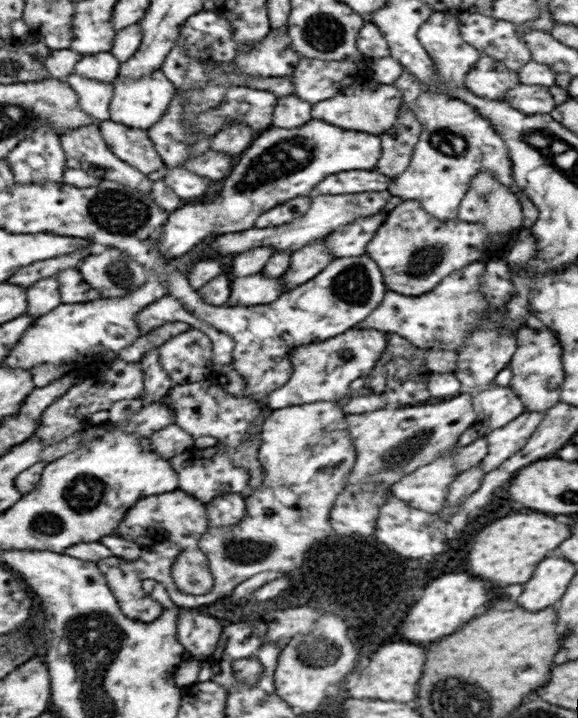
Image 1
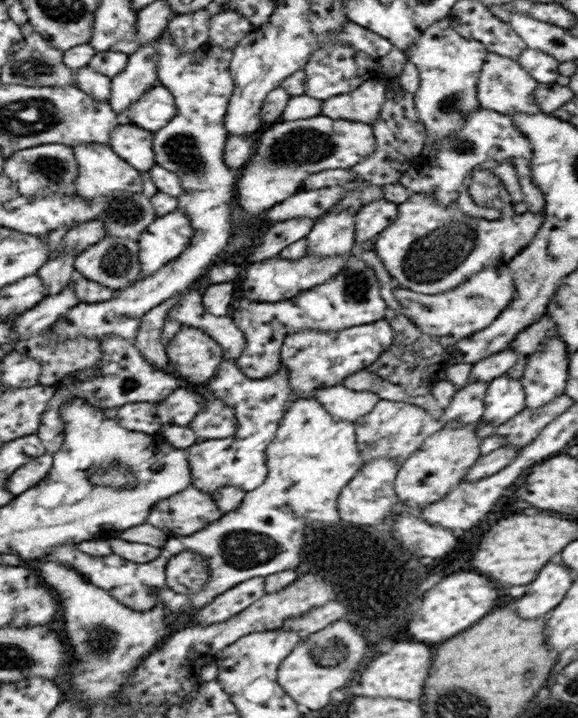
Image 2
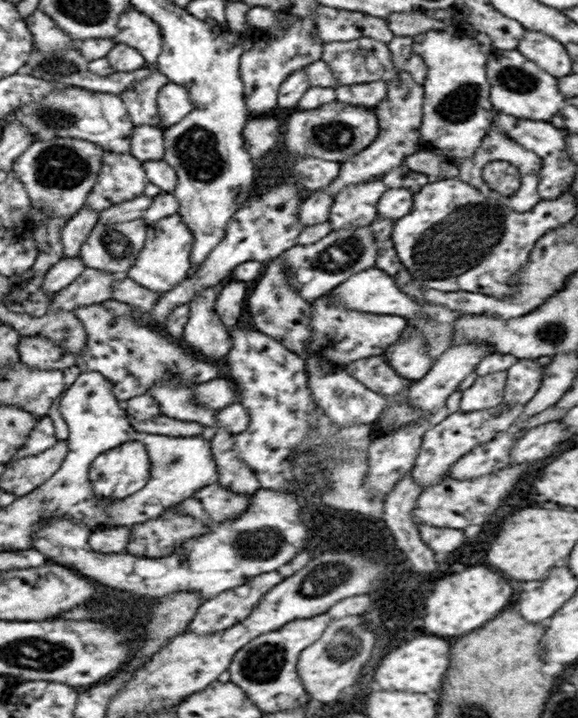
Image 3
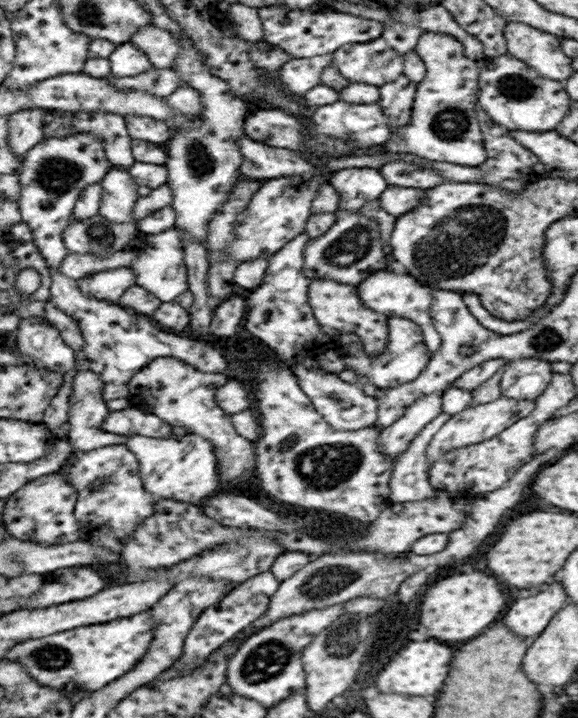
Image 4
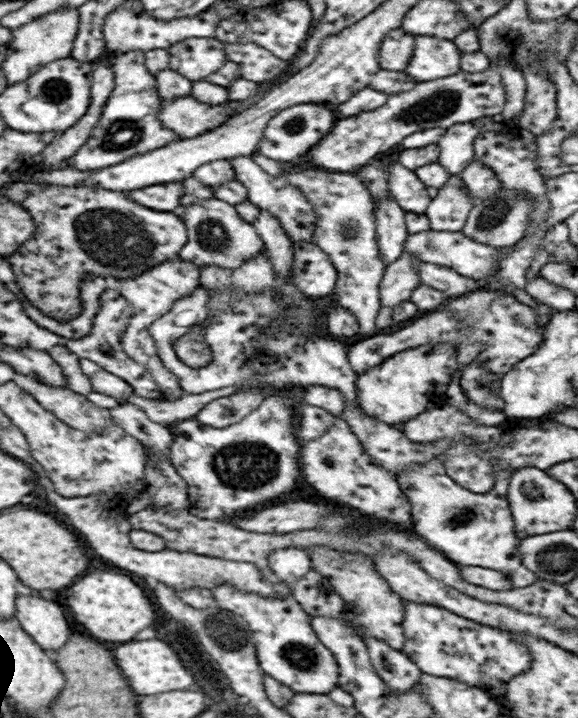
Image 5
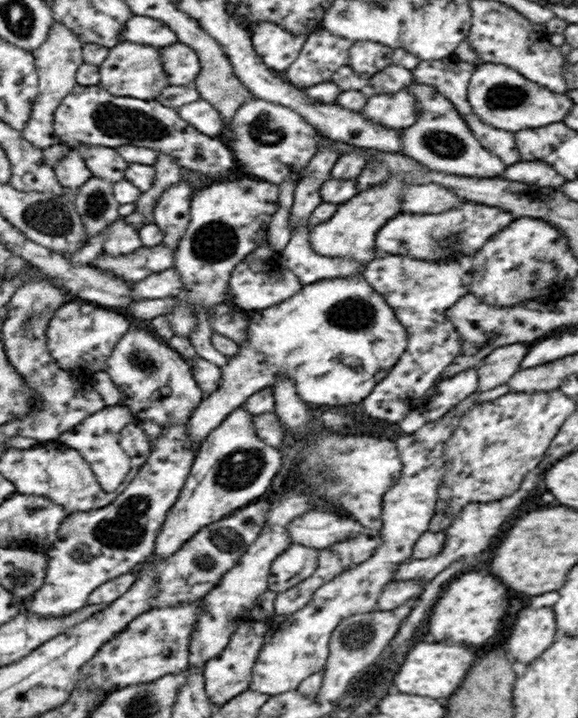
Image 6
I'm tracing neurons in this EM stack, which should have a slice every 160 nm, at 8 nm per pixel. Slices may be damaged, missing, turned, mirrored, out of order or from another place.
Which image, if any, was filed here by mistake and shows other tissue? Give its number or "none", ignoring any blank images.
none

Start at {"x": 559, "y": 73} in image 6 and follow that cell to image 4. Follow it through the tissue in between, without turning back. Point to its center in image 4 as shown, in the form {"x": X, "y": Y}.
{"x": 543, "y": 52}

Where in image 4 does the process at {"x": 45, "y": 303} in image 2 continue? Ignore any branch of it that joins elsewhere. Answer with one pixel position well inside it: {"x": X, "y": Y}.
{"x": 108, "y": 287}

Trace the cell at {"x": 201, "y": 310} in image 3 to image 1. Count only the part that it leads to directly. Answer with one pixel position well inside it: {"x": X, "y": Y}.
{"x": 189, "y": 357}

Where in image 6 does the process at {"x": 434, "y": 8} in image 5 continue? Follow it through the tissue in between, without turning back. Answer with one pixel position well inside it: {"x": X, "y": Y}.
{"x": 150, "y": 32}

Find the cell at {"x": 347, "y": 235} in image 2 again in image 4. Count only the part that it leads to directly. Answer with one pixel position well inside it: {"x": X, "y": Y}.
{"x": 355, "y": 187}

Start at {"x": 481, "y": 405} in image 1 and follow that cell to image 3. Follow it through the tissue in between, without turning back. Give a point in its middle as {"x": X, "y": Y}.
{"x": 522, "y": 381}

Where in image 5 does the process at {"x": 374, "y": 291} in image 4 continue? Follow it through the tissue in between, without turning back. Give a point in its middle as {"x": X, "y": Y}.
{"x": 151, "y": 296}

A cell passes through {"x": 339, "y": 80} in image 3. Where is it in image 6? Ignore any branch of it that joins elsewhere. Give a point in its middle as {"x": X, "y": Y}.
{"x": 366, "y": 58}

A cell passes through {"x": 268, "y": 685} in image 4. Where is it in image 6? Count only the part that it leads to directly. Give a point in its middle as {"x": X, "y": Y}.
{"x": 298, "y": 645}

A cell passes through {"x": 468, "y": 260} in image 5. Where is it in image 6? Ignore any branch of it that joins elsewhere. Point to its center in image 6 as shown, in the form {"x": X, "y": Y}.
{"x": 132, "y": 269}

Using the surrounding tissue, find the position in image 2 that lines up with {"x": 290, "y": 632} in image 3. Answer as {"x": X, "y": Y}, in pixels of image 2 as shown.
{"x": 282, "y": 637}

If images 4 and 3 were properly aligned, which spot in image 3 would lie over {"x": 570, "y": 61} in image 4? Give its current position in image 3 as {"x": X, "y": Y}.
{"x": 577, "y": 56}

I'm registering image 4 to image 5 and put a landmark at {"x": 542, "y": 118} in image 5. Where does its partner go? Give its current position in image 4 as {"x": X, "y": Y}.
{"x": 35, "y": 118}

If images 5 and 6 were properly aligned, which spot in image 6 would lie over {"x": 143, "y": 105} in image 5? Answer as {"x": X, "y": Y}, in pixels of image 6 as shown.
{"x": 411, "y": 111}

